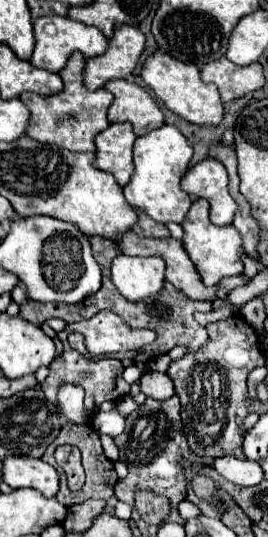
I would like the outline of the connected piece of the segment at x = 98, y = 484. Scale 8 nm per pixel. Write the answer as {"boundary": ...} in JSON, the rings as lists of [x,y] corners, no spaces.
{"boundary":[[[63,426],[59,436],[55,438],[55,442],[45,450],[43,454],[43,460],[47,460],[49,464],[55,466],[55,460],[53,460],[53,452],[59,444],[73,444],[81,450],[81,456],[83,456],[83,468],[85,468],[85,474],[87,474],[87,482],[85,486],[79,490],[79,492],[69,492],[69,488],[65,488],[65,484],[61,484],[59,492],[57,492],[57,498],[63,506],[73,506],[73,504],[79,504],[83,500],[93,499],[105,499],[111,498],[111,494],[114,494],[115,482],[117,482],[117,474],[115,474],[115,468],[113,468],[113,462],[107,460],[107,456],[103,454],[103,448],[101,448],[101,438],[97,434],[97,430],[93,426]]]}

